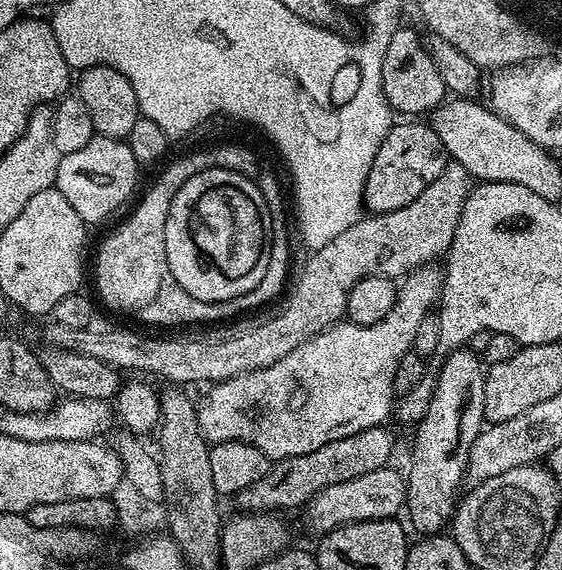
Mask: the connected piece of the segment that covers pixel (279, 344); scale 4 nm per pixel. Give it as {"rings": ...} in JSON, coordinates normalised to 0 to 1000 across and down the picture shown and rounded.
{"rings":[[[797,282],[785,307],[762,325],[744,346],[719,365],[701,367],[698,372],[676,375],[649,375],[616,409],[601,409],[587,430],[573,430],[553,442],[555,447],[541,461],[534,484],[518,498],[509,523],[504,526],[505,547],[457,570],[450,581],[434,581],[429,588],[406,588],[400,595],[269,595],[263,588],[247,588],[242,581],[171,581],[173,577],[117,577],[117,570],[103,570],[98,563],[87,565],[78,581],[78,595],[94,611],[109,616],[137,616],[153,626],[174,626],[174,633],[194,637],[198,644],[215,653],[265,651],[270,658],[286,658],[306,675],[335,675],[327,672],[363,672],[383,675],[400,665],[415,665],[434,658],[440,651],[473,647],[488,640],[488,633],[502,633],[509,619],[523,619],[530,605],[552,598],[580,575],[607,565],[619,542],[619,516],[637,493],[651,486],[678,482],[689,489],[710,491],[746,468],[760,468],[778,460],[776,453],[795,449],[808,423],[808,402],[815,402],[815,381],[822,381],[822,367],[835,335],[843,326],[843,316],[831,296],[822,289]]]}

